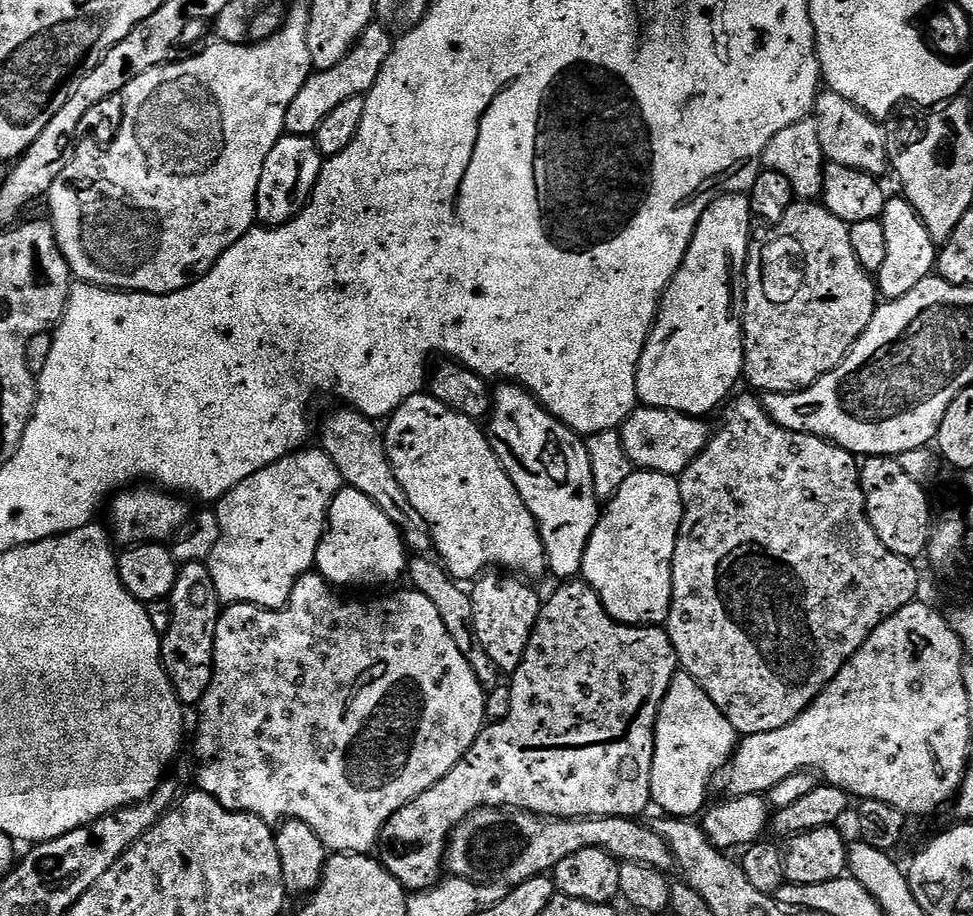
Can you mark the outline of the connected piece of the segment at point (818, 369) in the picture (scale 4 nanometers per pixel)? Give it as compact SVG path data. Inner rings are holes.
M794 202L790 206L790 210L786 210L786 214L782 218L782 222L778 222L769 232L768 237L765 238L764 244L759 242L753 243L748 250L748 266L746 269L746 283L744 286L744 375L745 381L749 380L756 388L761 388L761 393L767 394L769 392L799 392L801 388L808 388L811 384L815 384L818 378L822 378L828 372L832 372L835 368L844 361L844 357L848 355L848 351L854 346L854 342L858 339L862 333L866 330L866 326L870 326L872 321L872 315L876 313L878 307L878 289L876 281L868 273L863 266L858 262L858 258L854 258L854 246L850 246L850 234L848 233L849 225L843 224L843 222L834 214L830 214L830 210L824 207L820 202Z

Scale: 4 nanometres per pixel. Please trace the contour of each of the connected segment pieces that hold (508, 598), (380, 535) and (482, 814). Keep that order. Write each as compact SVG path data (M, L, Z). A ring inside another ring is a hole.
M492 570L481 575L470 588L474 602L474 630L478 634L478 642L482 642L482 650L490 654L490 662L494 662L494 666L498 666L504 674L518 670L540 617L542 596L528 584L531 583L519 575Z
M341 487L328 511L328 527L324 529L324 537L318 546L315 571L340 590L360 588L363 584L372 588L375 584L392 584L399 576L401 579L409 559L404 537L394 522L390 522L390 518L386 518L386 514L362 494L362 490Z
M480 808L452 832L446 849L446 868L458 880L515 886L535 876L551 873L562 858L570 858L570 854L578 854L578 850L597 848L625 864L638 862L665 874L671 873L676 868L676 859L670 846L647 823L640 823L644 822L627 816L583 816L580 820L554 820L550 816L536 816L533 812L521 812L514 808Z

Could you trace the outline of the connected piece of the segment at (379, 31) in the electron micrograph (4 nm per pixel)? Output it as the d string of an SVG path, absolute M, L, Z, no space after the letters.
M379 22L368 25L365 32L356 39L356 44L338 62L338 66L330 66L330 70L313 71L308 81L298 90L294 102L290 102L290 110L286 110L284 130L290 136L315 137L318 126L322 126L324 119L346 102L346 98L364 96L378 82L378 74L382 74L382 66L386 66L386 58L390 58L394 36L389 29Z

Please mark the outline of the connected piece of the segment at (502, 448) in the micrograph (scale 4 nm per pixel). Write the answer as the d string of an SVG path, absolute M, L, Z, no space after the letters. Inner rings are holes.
M504 382L500 386L500 389L497 387L492 393L492 411L486 424L486 435L494 454L514 482L518 494L522 494L522 502L526 502L530 514L534 514L536 523L540 525L540 537L548 559L548 572L556 575L560 582L579 577L584 570L586 546L602 515L602 504L596 499L594 490L588 445L558 418L551 416L528 389L521 388L515 382Z

